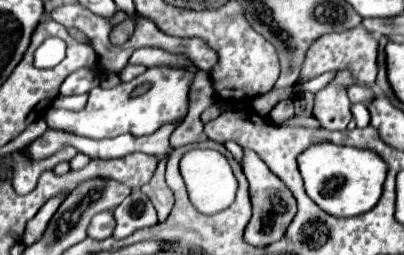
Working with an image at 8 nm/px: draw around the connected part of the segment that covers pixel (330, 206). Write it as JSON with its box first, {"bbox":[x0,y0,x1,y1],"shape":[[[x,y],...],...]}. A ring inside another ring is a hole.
{"bbox":[298,143,388,217],"shape":[[[316,143],[298,155],[298,169],[304,177],[306,193],[320,209],[334,217],[352,217],[370,211],[380,201],[388,165],[372,149],[356,149],[338,143]]]}

